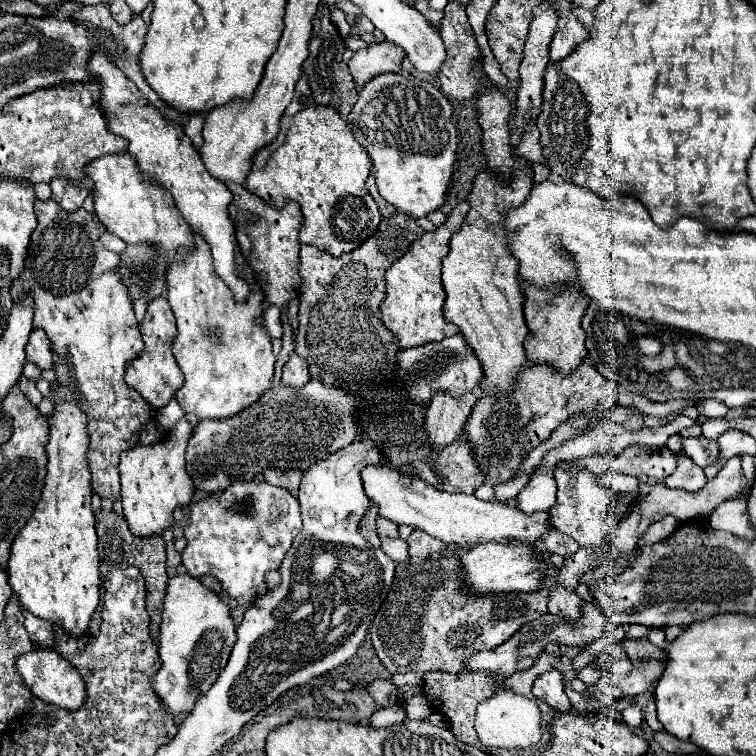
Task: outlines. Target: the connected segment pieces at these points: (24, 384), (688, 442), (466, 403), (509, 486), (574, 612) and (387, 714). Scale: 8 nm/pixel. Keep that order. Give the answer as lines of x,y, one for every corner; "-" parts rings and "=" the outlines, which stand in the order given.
21,376
18,381
18,386
33,406
39,405
39,403
42,401
43,396
37,390
37,388
35,388
34,382
28,378
25,378
25,376
=
705,436
699,438
683,438
683,452
701,468
711,466
719,458
717,440
709,440
=
439,392
433,396
429,408
425,410
425,422
423,422
427,432
427,444
433,450
449,446
457,438
457,434
461,434
475,400
477,400
475,394
453,398
445,392
=
533,468
533,470
527,472
527,474
519,474
517,478
509,480
509,482
503,482
503,484
495,486
495,498
497,498
499,502
507,502
507,500
515,498
515,496
525,488
525,484
531,480
531,476
535,474
535,470
537,470
537,468
=
553,586
551,600
547,606
549,606
549,614
561,616
567,622
577,622
581,610
583,610
583,600
575,592
569,592
561,586
=
389,706
389,708
379,708
381,712
375,712
371,718
369,718
369,726
371,728
385,728
385,726
393,726
397,722
401,722
407,714
405,714
405,708
403,706

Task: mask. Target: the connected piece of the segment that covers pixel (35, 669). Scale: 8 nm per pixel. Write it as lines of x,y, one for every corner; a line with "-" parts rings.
37,648
33,652
27,652
19,656
17,670
23,676
27,688
33,692
35,698
47,704
61,706
65,710
79,710
79,706
83,706
83,700
85,700
83,678
79,676
77,668
71,662
67,662
59,652
49,650
49,648

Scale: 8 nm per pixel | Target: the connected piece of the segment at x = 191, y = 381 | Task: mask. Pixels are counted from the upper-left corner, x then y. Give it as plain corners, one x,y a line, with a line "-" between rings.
195,236
195,246
191,250
179,248
177,260
169,266
167,270
167,300
171,304
171,310
177,320
177,338
173,340
173,354
175,360
185,376
183,388
177,392
177,402
187,414
195,414
199,420
213,418
213,420
225,420
247,406
251,406
255,400
261,398
263,390
271,386
273,378
273,366
275,366
275,356
271,352
271,338
267,336
267,330
263,328
263,290
257,286
257,274
247,266
245,258
237,252
237,276
251,286
251,294
245,302
237,302
233,298
233,292
227,290
227,284
217,276
213,268
213,258
211,258
211,248
209,244
199,236

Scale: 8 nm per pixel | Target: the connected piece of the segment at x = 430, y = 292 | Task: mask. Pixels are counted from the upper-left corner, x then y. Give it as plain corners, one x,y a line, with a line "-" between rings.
467,202
455,206
441,228
437,228
435,232
427,232
419,240
415,240
411,248
385,272
385,300
381,302
381,322
399,340
399,348
439,342
459,332
459,328
455,324
449,324
443,316
445,292
441,286
441,260
447,256
449,238
459,232
467,210

